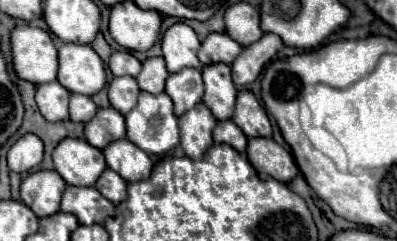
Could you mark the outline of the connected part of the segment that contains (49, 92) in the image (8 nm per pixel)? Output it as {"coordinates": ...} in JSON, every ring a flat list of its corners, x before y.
{"coordinates":[[58,80,40,84,36,92,36,104,48,122,68,120,68,98,70,92]]}

